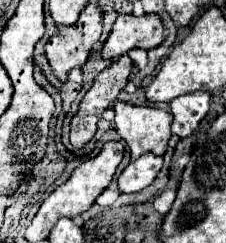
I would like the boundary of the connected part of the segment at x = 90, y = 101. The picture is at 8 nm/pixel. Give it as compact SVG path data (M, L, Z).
M122 55L120 61L112 61L112 65L100 71L94 79L94 85L84 95L78 113L70 123L70 143L76 149L82 149L96 133L96 123L102 113L112 107L118 93L126 87L132 71L132 61L128 55Z

